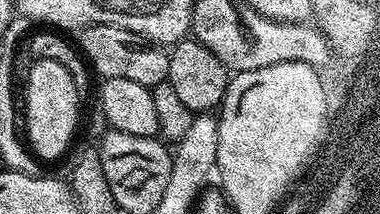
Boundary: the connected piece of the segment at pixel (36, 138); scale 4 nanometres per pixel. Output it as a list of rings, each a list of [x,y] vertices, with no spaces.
[[[39,58],[37,60],[31,61],[30,71],[26,74],[26,138],[30,141],[28,143],[29,149],[32,151],[33,157],[41,160],[43,163],[54,162],[66,149],[70,146],[70,141],[74,138],[74,133],[79,133],[80,122],[78,126],[78,102],[80,102],[80,96],[76,92],[76,83],[72,81],[72,75],[68,73],[68,68],[64,68],[64,64],[56,64],[56,60],[44,60]]]

